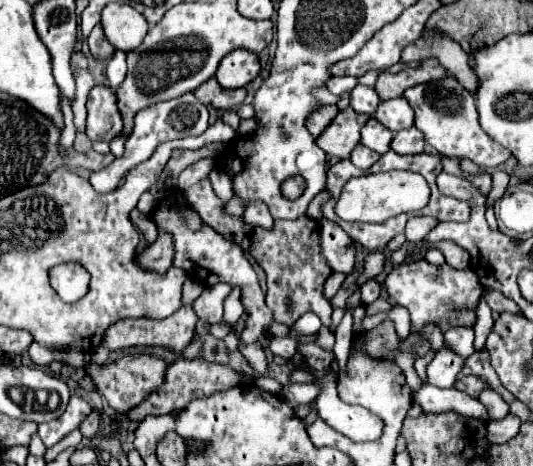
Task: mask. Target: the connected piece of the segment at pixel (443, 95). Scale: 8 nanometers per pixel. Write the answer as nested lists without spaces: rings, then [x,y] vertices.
[[[446,76],[440,82],[430,82],[430,84],[418,84],[412,86],[404,92],[404,98],[408,94],[408,104],[416,112],[416,126],[424,132],[426,142],[442,156],[448,158],[468,158],[480,168],[496,168],[498,164],[506,162],[512,152],[488,138],[484,130],[480,130],[478,124],[478,112],[474,104],[474,96],[460,86],[454,78]]]

